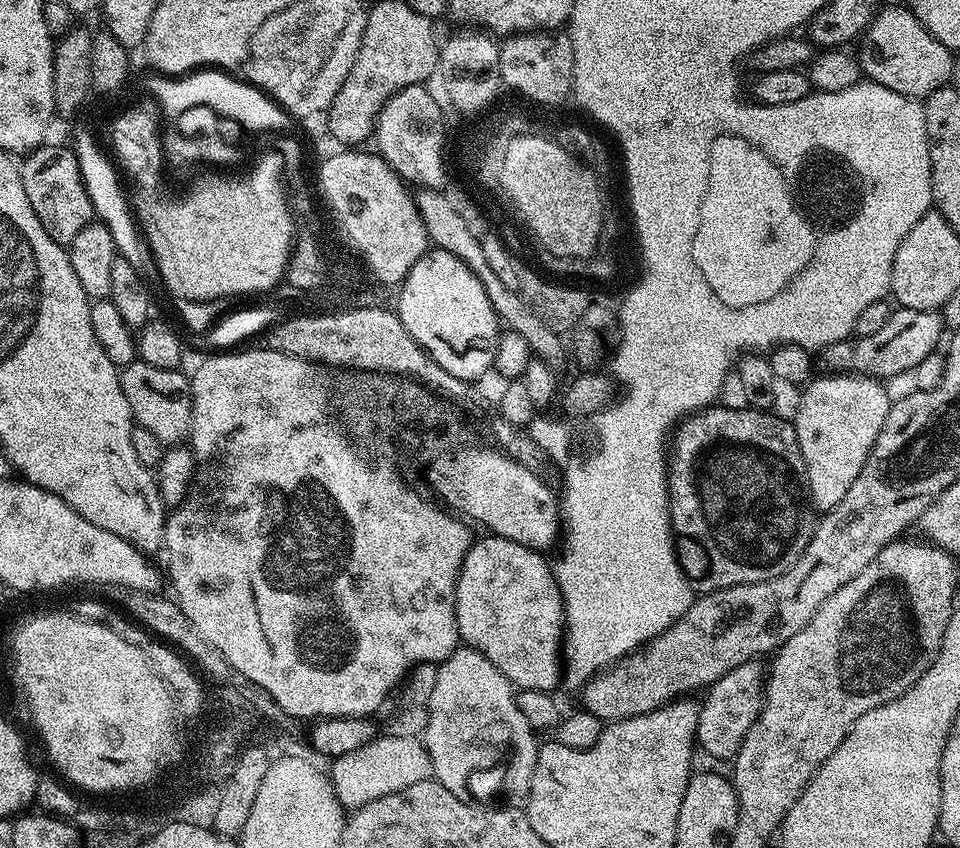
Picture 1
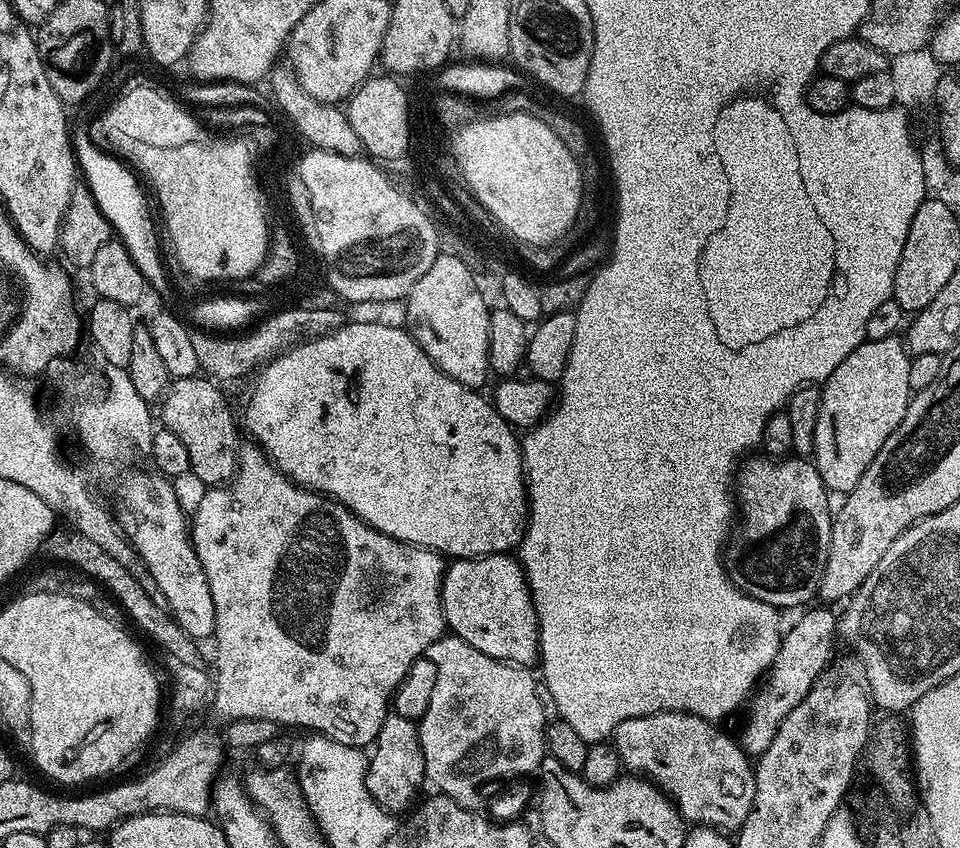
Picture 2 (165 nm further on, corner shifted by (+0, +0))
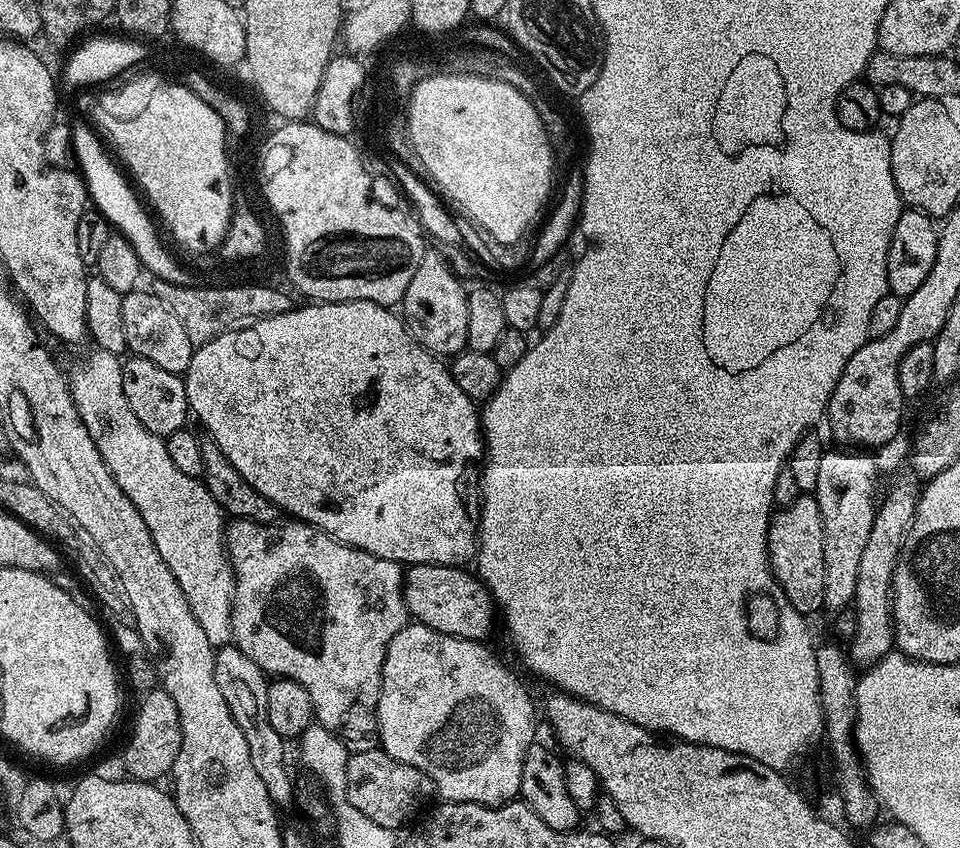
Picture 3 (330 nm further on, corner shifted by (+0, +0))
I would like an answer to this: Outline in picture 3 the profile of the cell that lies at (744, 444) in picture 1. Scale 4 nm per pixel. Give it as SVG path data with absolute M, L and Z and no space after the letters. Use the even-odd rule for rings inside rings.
M801 494L793 504L783 510L773 511L772 520L768 523L768 562L786 598L790 598L799 612L811 614L824 608L824 523L815 495Z

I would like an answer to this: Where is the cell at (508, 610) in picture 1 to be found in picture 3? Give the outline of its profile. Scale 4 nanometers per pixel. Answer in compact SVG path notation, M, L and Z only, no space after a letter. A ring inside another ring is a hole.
M413 564L404 573L404 601L406 602L406 606L408 607L409 617L411 617L411 619L415 621L415 623L425 624L426 626L430 626L434 630L438 630L442 634L450 634L451 636L457 636L458 638L462 638L463 640L479 640L481 642L484 642L489 639L487 636L492 632L492 608L494 612L494 601L492 599L492 593L484 587L483 580L477 578L471 571L469 571L470 573L464 571L468 570L465 570L460 566L453 566L451 564Z

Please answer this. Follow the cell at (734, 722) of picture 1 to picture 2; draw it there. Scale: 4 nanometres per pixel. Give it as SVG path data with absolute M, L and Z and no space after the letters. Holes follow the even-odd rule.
M809 607L807 609L809 612L805 616L798 617L793 622L792 629L781 635L775 655L766 672L768 681L762 686L760 684L747 701L748 721L744 724L744 733L738 737L738 743L749 757L758 758L763 754L766 746L770 746L774 734L778 734L778 726L782 726L786 714L790 714L790 710L794 710L794 706L802 702L802 698L810 691L814 681L825 668L829 667L830 640L832 636L834 638L838 620L828 609L831 607L820 607L824 608Z

